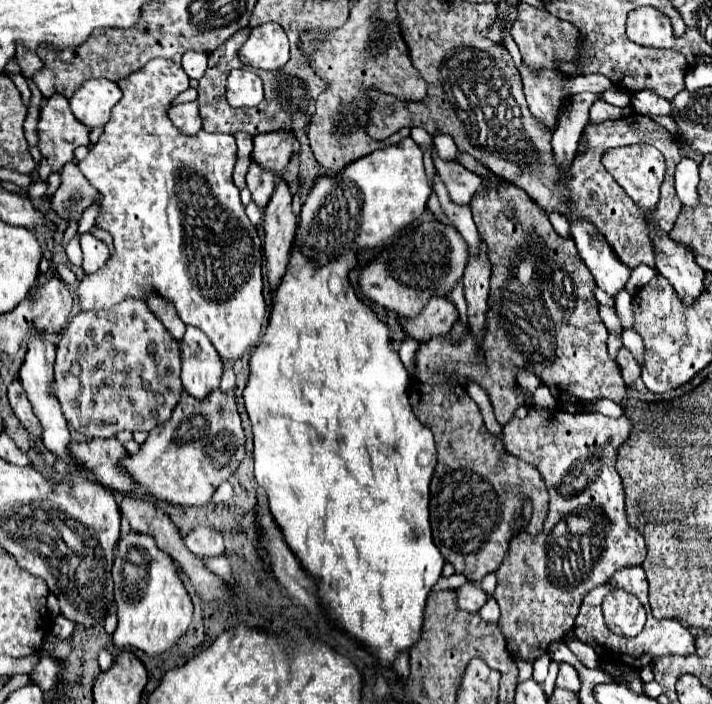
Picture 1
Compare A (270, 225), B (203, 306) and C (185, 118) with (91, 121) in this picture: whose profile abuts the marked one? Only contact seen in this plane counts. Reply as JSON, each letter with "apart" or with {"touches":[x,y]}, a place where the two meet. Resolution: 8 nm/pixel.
{"A":"apart","B":{"touches":[114,104]},"C":"apart"}

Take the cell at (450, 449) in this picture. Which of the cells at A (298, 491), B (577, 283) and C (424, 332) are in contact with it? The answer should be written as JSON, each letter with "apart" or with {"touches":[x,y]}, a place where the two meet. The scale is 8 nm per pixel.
{"A":{"touches":[430,523]},"B":{"touches":[439,384]},"C":"apart"}

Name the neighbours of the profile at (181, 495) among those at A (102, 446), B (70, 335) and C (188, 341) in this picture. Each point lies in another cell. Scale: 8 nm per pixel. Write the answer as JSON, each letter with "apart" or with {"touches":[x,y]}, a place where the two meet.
{"A":{"touches":[129,471]},"B":{"touches":[171,413]},"C":{"touches":[197,397]}}

